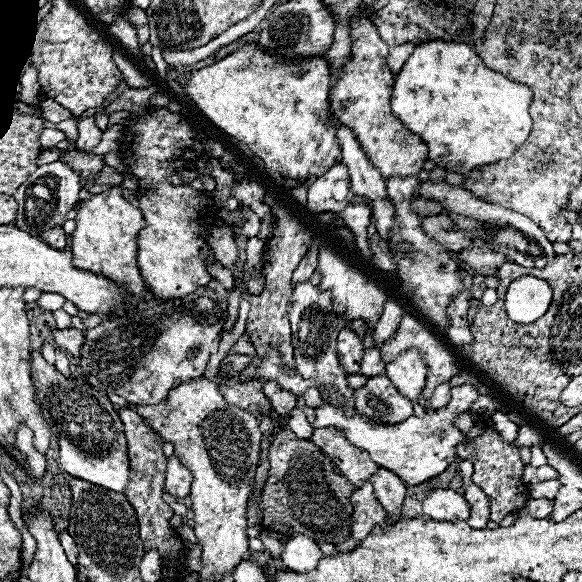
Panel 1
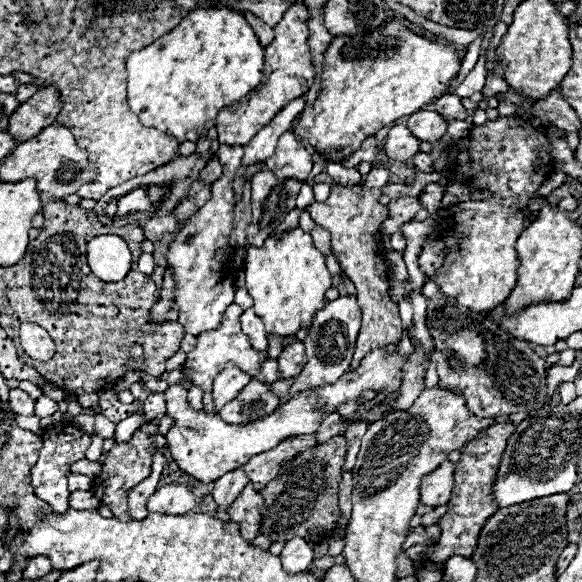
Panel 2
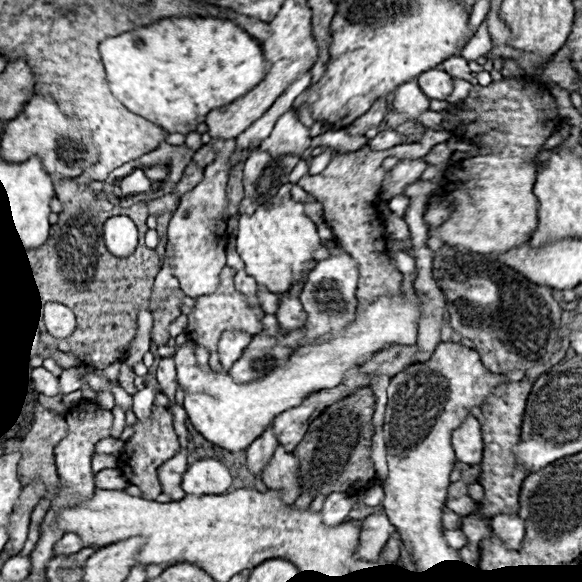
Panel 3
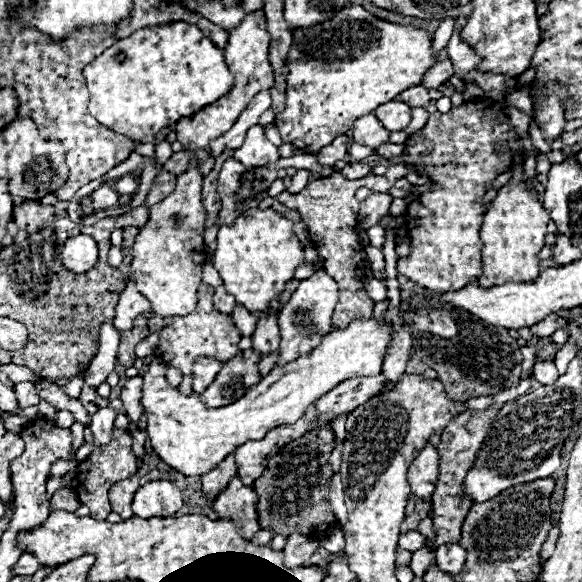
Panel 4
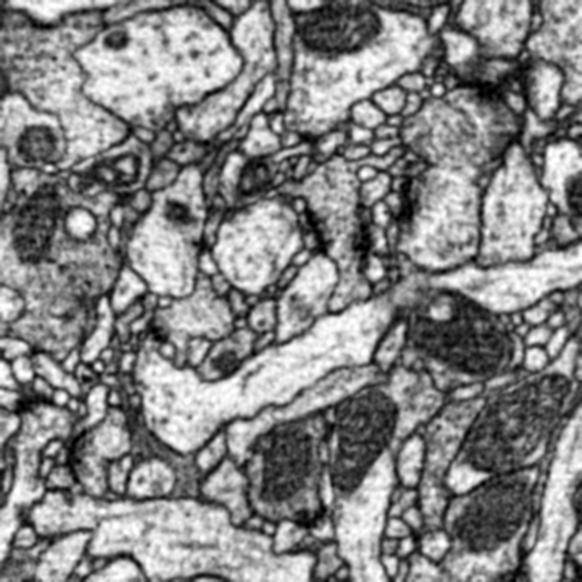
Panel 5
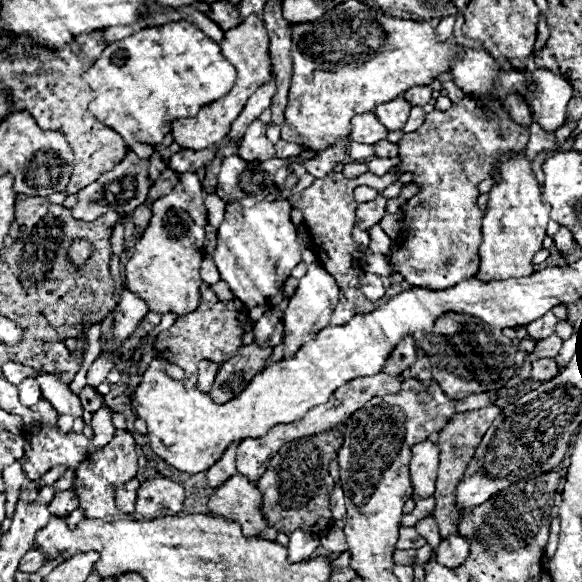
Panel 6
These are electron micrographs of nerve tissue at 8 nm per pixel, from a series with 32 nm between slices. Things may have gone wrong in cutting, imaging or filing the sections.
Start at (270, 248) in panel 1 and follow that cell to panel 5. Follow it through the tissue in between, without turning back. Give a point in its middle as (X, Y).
(331, 189)

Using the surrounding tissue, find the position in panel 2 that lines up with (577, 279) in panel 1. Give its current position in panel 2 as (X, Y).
(63, 231)

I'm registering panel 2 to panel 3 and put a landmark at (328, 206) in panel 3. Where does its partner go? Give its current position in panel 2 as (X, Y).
(335, 237)

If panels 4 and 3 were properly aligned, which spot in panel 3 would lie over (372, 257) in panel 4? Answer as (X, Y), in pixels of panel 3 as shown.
(394, 228)

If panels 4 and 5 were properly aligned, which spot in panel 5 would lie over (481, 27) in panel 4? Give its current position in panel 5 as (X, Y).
(475, 14)

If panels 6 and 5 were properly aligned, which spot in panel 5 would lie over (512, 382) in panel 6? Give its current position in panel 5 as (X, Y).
(501, 371)

